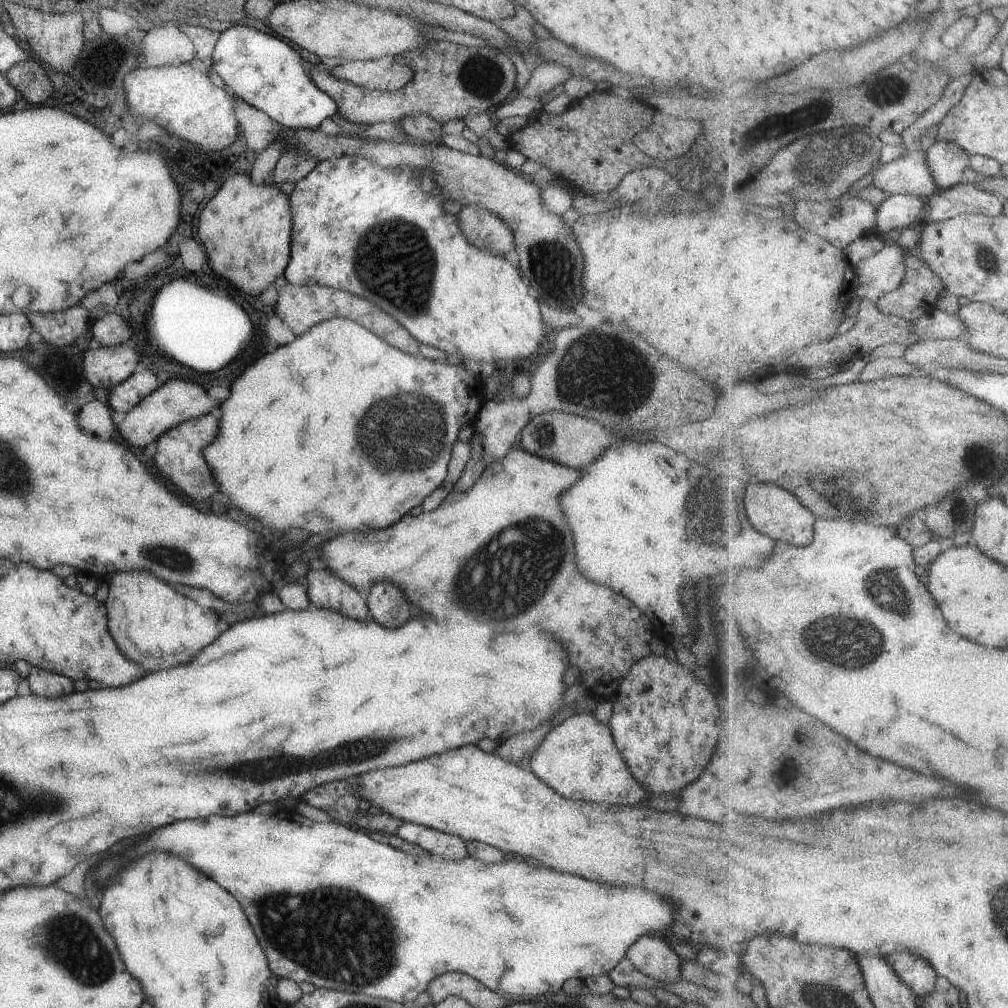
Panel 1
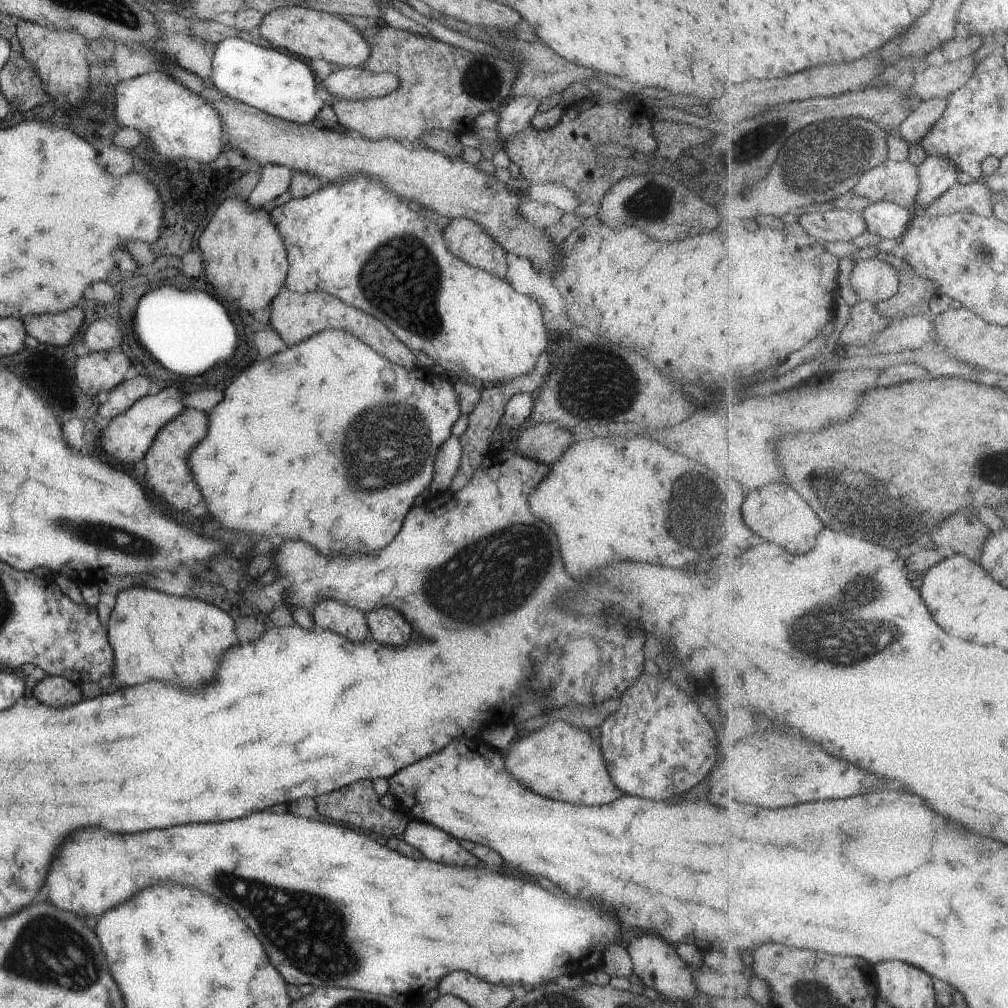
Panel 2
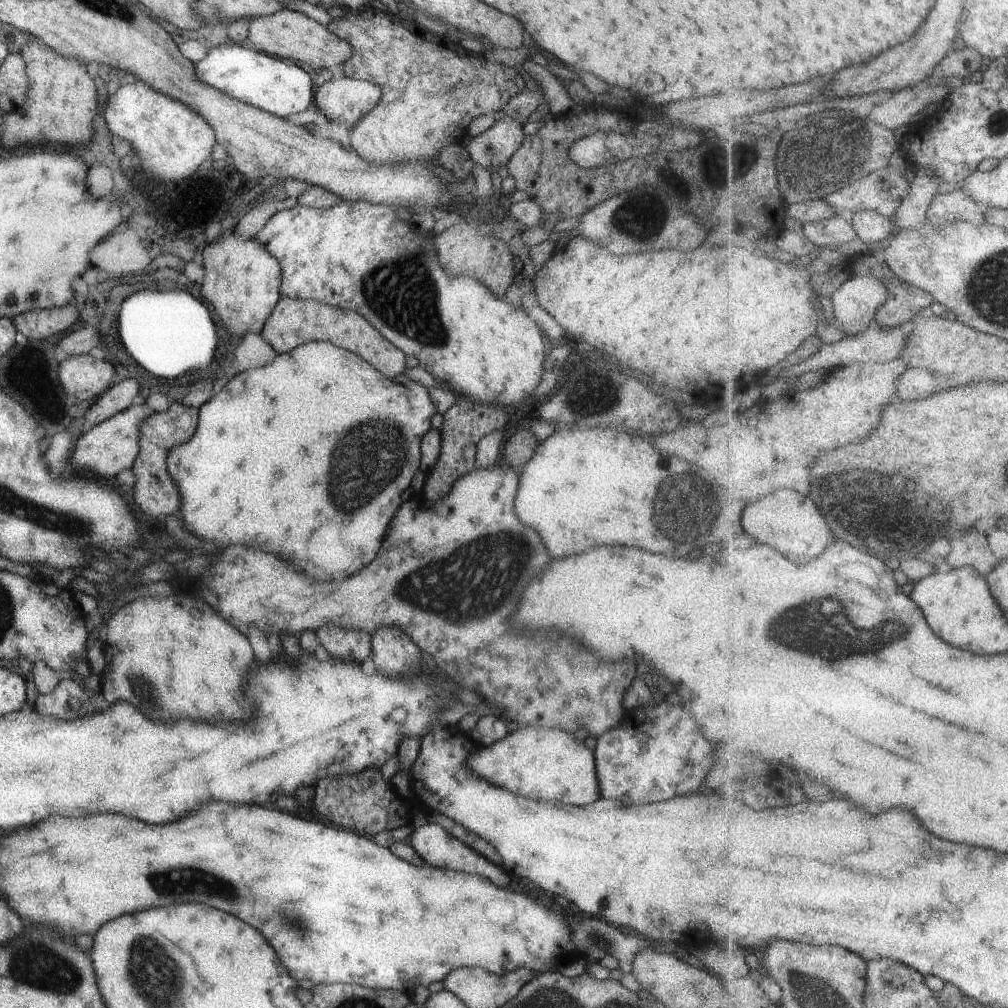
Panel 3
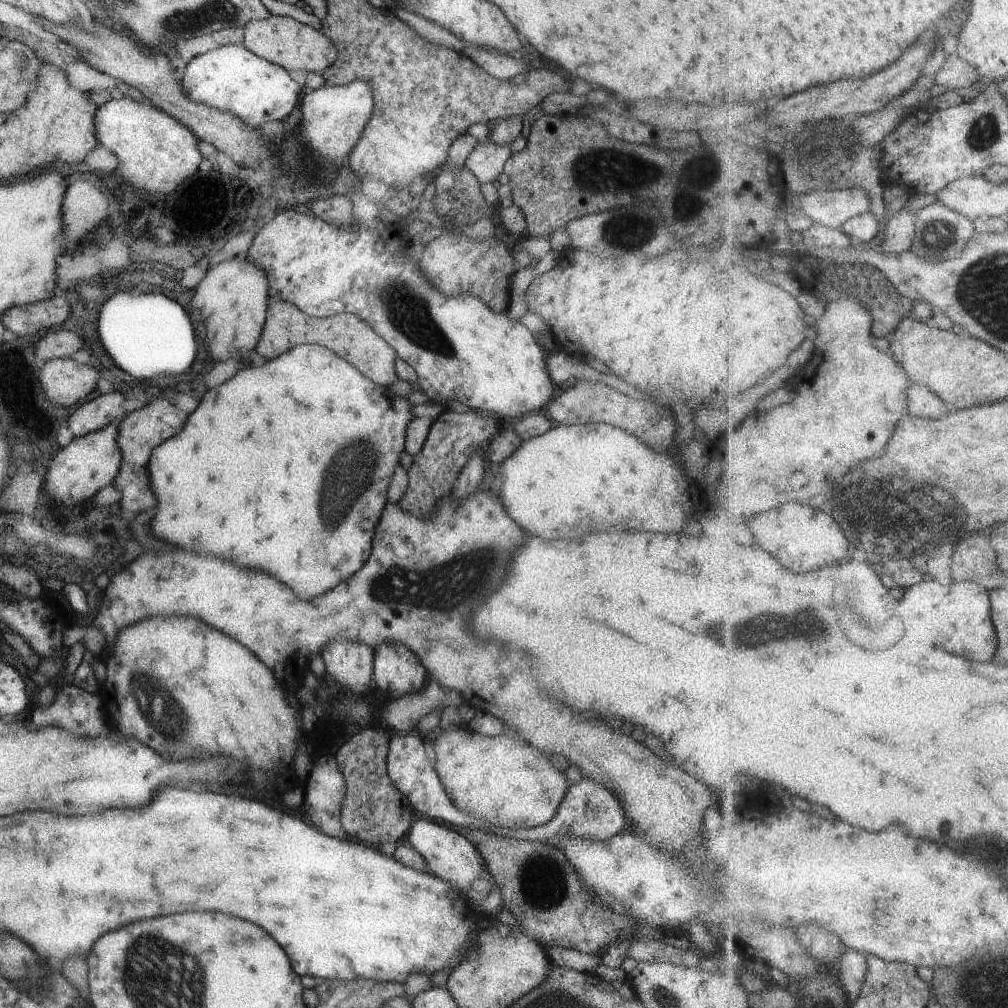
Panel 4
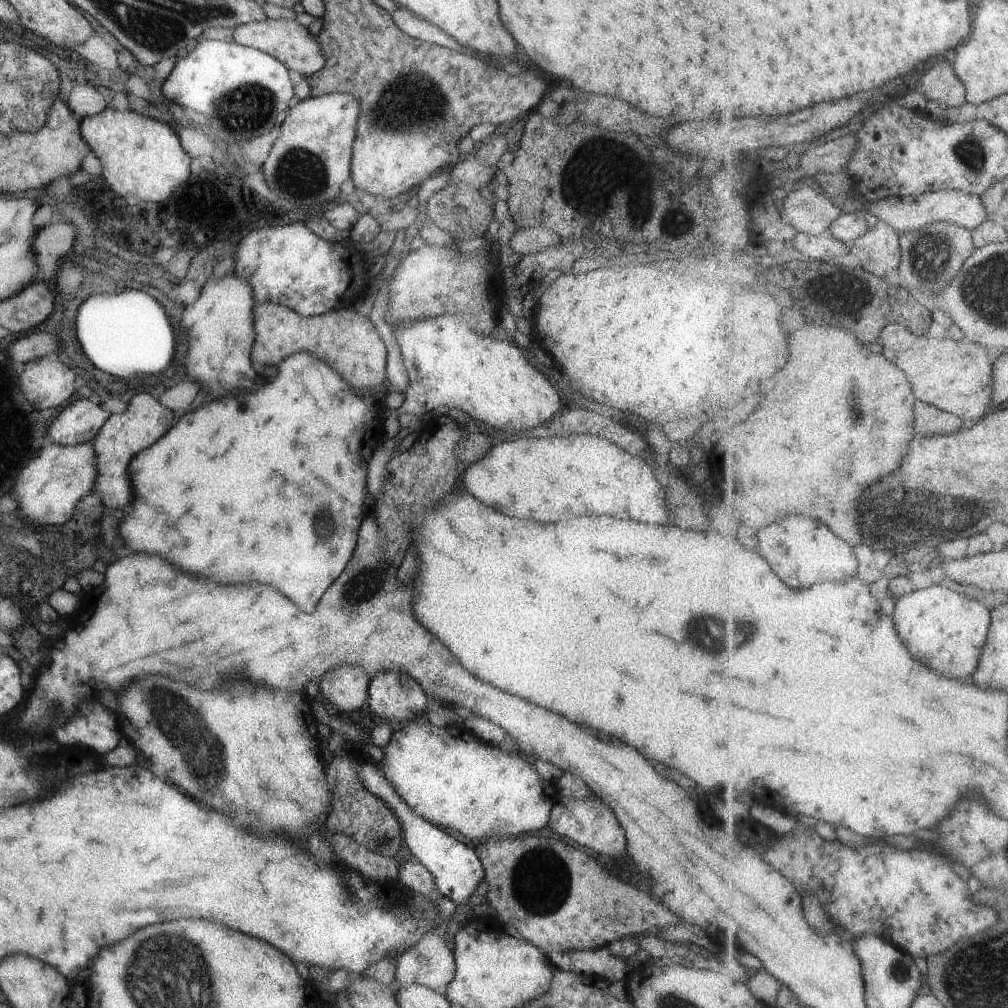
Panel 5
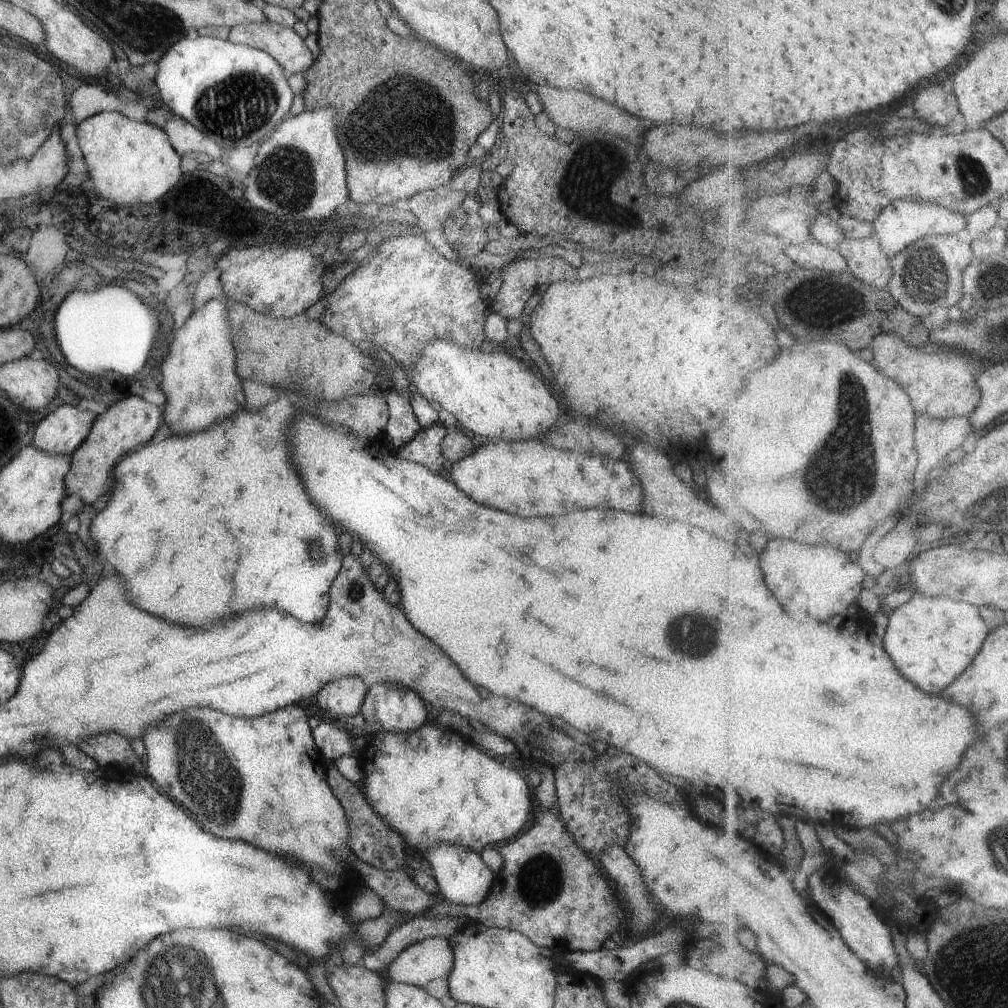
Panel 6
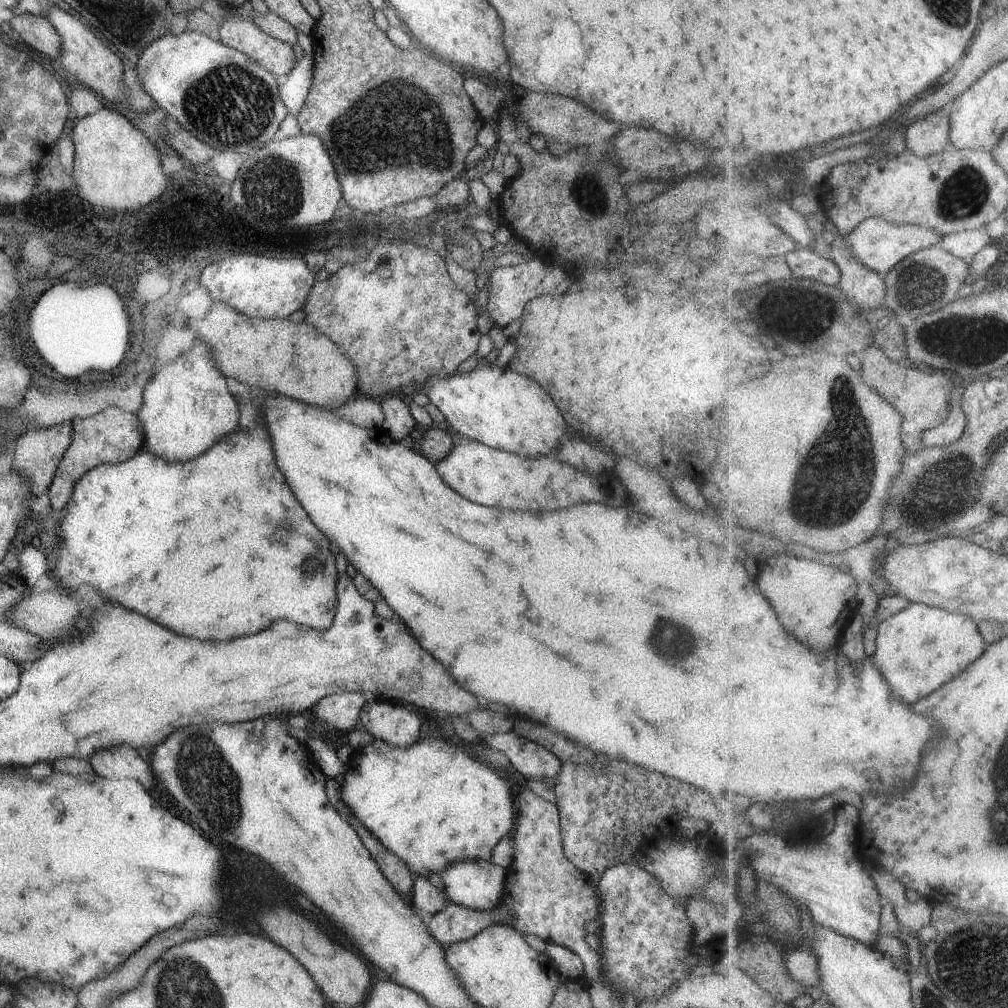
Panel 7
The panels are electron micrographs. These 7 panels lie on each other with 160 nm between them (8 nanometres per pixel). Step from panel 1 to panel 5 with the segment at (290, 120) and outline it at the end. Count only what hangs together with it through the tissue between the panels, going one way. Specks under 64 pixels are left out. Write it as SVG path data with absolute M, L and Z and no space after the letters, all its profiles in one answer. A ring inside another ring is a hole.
M207 39L199 41L189 52L176 59L160 91L167 100L171 100L183 109L191 108L204 114L210 119L213 130L229 132L238 144L268 131L270 124L279 119L280 112L288 109L289 98L293 96L291 90L292 85L286 66L270 54L233 41Z

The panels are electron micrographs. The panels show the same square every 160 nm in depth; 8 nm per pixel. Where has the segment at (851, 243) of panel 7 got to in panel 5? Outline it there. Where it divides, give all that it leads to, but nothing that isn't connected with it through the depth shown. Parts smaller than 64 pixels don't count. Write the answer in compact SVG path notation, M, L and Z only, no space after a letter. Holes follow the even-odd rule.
M942 190L912 197L893 196L872 205L863 205L855 195L843 196L834 201L837 206L841 206L845 213L860 213L863 211L875 215L880 221L885 221L891 228L894 228L901 237L911 231L923 229L924 226L934 222L951 223L973 231L989 220L983 199L965 194L963 191Z

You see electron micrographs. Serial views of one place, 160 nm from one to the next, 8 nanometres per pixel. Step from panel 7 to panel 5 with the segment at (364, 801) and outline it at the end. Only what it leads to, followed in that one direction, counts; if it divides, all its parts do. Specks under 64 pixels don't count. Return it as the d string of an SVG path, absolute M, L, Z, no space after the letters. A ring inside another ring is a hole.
M424 718L407 721L391 731L389 741L381 748L382 759L377 764L385 780L396 790L397 796L407 804L415 816L447 830L455 830L467 838L483 836L511 837L543 832L548 824L548 812L559 799L555 785L540 779L522 754L512 755L497 746L483 744L465 730L449 734L447 728L436 727Z

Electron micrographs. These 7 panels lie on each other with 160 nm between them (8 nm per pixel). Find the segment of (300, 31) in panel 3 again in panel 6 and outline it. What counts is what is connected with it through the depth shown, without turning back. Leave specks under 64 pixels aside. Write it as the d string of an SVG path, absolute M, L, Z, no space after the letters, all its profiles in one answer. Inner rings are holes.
M269 21L232 26L226 39L265 52L289 74L303 73L313 62L304 40L291 27Z

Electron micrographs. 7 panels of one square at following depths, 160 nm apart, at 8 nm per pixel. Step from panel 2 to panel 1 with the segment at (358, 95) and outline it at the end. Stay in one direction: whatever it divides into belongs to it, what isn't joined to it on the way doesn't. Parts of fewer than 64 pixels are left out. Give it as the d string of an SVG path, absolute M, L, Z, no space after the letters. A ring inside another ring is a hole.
M384 56L370 61L346 61L333 67L330 74L352 85L378 91L394 91L405 86L412 78L413 71Z

